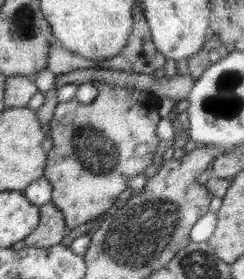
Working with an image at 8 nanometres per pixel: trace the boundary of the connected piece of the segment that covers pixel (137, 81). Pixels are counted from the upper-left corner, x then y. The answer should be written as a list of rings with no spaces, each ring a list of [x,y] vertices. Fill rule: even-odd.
[[[106,68],[77,69],[55,77],[54,91],[68,84],[106,82],[120,87],[136,87],[156,94],[161,100],[173,98],[176,102],[187,99],[195,79],[186,74],[172,78],[154,78],[152,74],[136,74],[132,71],[116,71]]]

